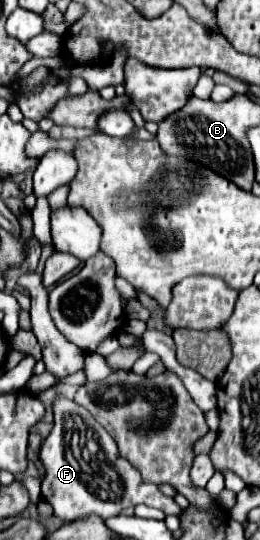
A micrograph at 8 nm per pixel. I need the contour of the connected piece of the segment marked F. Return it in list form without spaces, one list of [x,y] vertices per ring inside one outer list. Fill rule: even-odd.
[[[57,398],[53,404],[53,414],[55,424],[41,444],[39,454],[45,466],[41,486],[43,498],[53,506],[57,518],[61,518],[63,522],[75,522],[95,514],[101,520],[107,520],[121,514],[121,510],[137,504],[147,504],[163,510],[165,514],[179,516],[181,508],[175,504],[175,500],[165,496],[159,486],[145,482],[141,472],[129,460],[121,460],[115,440],[85,408],[71,400]],[[91,440],[99,446],[95,456],[93,452],[87,452],[87,442]]]

